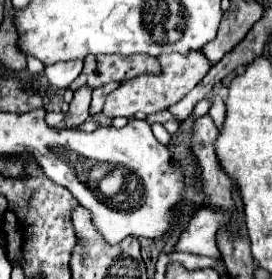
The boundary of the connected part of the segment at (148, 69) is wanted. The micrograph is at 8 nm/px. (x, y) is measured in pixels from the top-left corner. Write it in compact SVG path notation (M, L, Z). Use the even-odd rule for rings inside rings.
M90 55L84 59L84 73L88 75L88 89L104 87L112 81L130 81L142 73L160 73L156 57L140 55Z

